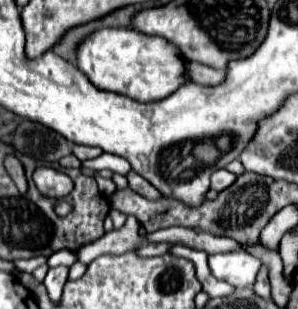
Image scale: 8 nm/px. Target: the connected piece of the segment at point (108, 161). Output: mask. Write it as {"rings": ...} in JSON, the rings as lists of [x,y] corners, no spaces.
{"rings":[[[103,153],[103,155],[97,157],[97,159],[83,161],[82,166],[87,167],[87,169],[93,169],[93,171],[108,169],[124,176],[131,171],[131,165],[129,165],[127,159],[110,153]]]}

